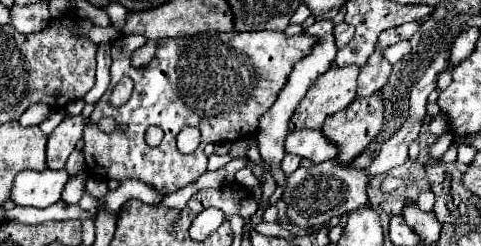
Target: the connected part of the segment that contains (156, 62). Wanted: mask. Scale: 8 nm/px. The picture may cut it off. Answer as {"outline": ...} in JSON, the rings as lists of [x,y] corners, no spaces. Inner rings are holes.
{"outline":[[[275,31],[199,33],[183,39],[159,41],[157,55],[151,63],[133,67],[131,55],[135,49],[143,47],[145,41],[147,39],[141,35],[121,35],[111,43],[111,85],[97,101],[89,123],[85,125],[83,153],[91,177],[105,181],[139,179],[159,195],[169,195],[195,183],[207,171],[207,157],[203,155],[205,145],[237,141],[243,135],[247,137],[257,131],[257,117],[277,99],[293,65],[311,51],[315,37],[307,33],[287,37],[285,33]],[[123,75],[133,79],[133,95],[125,105],[113,107],[109,105],[109,97]],[[103,117],[115,119],[115,131],[105,133],[99,129],[97,123]],[[149,125],[159,125],[165,131],[165,137],[157,147],[147,147],[145,143]],[[185,125],[201,131],[201,145],[189,155],[183,155],[175,143],[175,137]]]}

